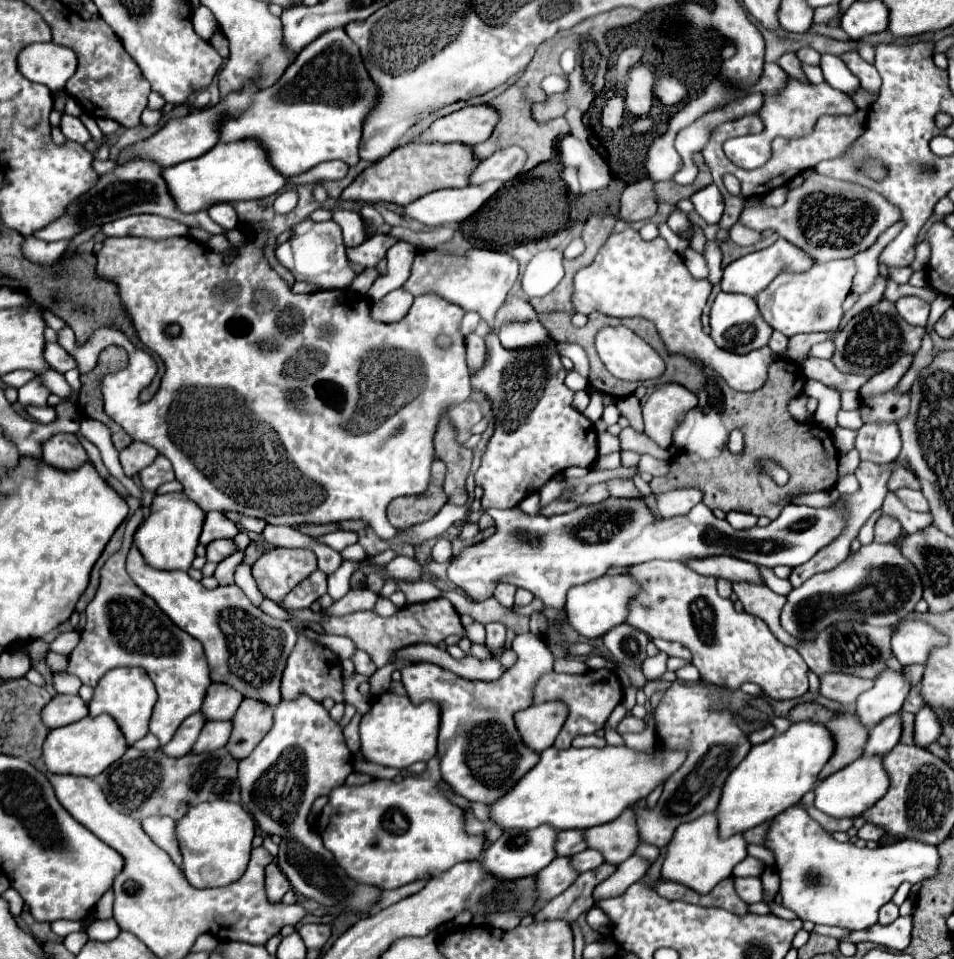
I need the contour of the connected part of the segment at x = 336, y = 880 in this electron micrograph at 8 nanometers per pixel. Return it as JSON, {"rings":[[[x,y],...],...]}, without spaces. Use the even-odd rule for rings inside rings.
{"rings":[[[304,693],[292,701],[282,699],[274,707],[274,727],[238,765],[242,805],[252,813],[262,833],[280,833],[284,837],[276,861],[292,889],[326,907],[340,905],[356,913],[370,913],[380,891],[348,881],[334,863],[332,853],[324,849],[320,837],[306,823],[314,799],[344,785],[348,773],[352,773],[352,753],[346,747],[340,725],[330,719],[322,703]]]}

